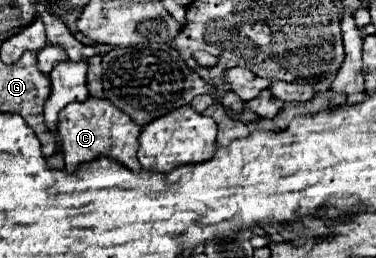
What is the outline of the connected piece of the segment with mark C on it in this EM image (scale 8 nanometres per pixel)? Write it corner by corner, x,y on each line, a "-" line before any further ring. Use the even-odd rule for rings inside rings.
88,98
86,104
68,104
60,112
58,120
58,134
62,140
62,152
64,152
64,162
66,162
66,172
74,172
80,164
88,164
96,160
98,156
110,156
112,160
118,160
122,166
128,170
138,172
140,164
136,158
138,152
138,136
142,128
130,120
124,112
114,108
110,100
104,98

